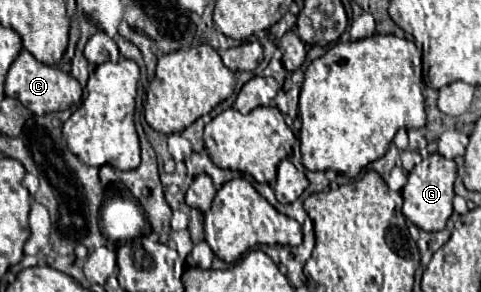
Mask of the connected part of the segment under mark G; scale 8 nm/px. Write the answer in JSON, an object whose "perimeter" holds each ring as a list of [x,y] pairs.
{"perimeter":[[[429,154],[423,158],[407,176],[407,184],[401,190],[403,196],[403,216],[411,220],[417,228],[425,232],[443,230],[451,212],[453,212],[453,182],[457,176],[457,168],[453,160],[443,158],[441,154]]]}

